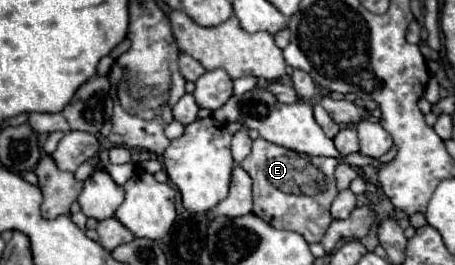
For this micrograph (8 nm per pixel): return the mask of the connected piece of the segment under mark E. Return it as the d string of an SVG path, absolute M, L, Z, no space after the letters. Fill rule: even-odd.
M256 138L252 144L250 156L240 164L254 180L252 212L278 230L280 226L292 226L292 232L298 232L300 236L304 236L308 244L320 242L332 222L330 204L338 194L336 180L334 180L336 164L338 160L334 158L310 158L294 150L280 148L262 138ZM280 198L308 198L308 202L316 202L316 214L308 214L308 218L284 218L284 214L280 214Z

